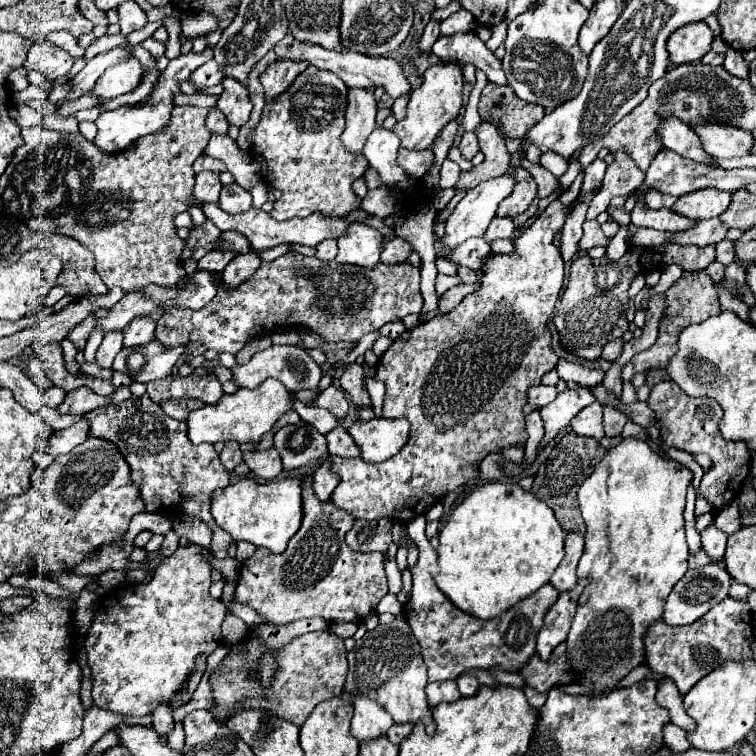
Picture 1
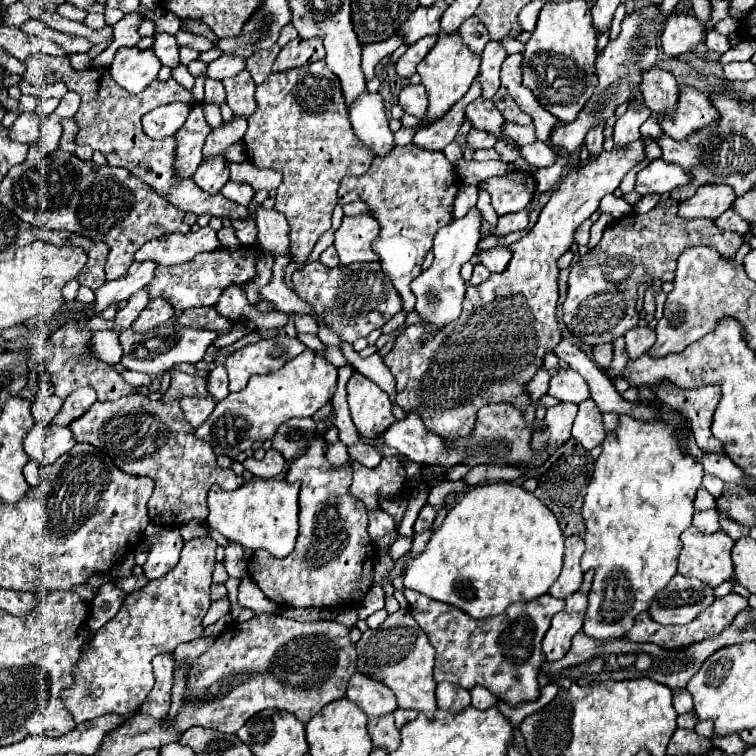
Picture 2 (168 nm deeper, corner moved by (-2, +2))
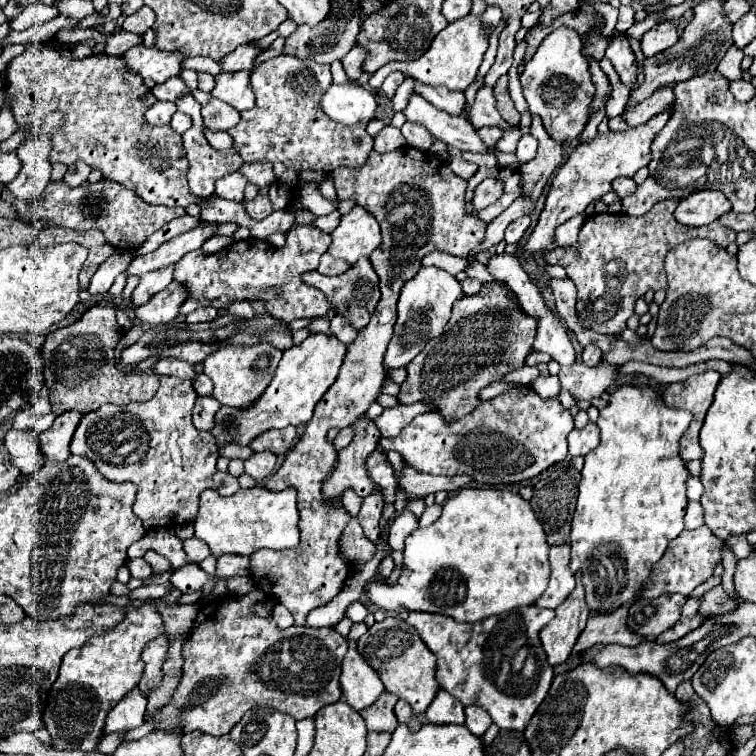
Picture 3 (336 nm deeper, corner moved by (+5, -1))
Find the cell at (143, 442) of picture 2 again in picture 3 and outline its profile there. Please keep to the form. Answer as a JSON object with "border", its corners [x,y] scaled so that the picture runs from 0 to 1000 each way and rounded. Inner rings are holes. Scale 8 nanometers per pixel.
{"border":[[[213,499],[213,512],[200,530],[192,533],[171,533],[171,536],[134,536],[134,541],[110,549],[97,583],[94,599],[115,604],[123,610],[128,623],[144,636],[165,639],[173,636],[181,642],[181,657],[176,668],[176,679],[189,689],[194,700],[200,697],[231,697],[261,681],[263,655],[271,647],[284,647],[292,655],[308,655],[319,647],[313,631],[303,626],[287,623],[287,589],[279,573],[261,570],[253,560],[255,538],[261,520],[253,504],[242,504],[234,499]]]}

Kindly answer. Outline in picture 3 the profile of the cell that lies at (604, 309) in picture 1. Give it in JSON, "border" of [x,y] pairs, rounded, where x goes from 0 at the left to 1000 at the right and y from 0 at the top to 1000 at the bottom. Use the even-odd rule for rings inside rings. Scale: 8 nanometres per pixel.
{"border":[[[877,263],[851,287],[787,282],[776,287],[758,327],[737,327],[724,335],[726,345],[747,353],[753,369],[763,377],[763,414],[776,435],[811,435],[792,440],[819,443],[829,433],[827,427],[837,417],[837,406],[845,393],[851,393],[858,382],[882,382],[877,343],[893,324],[909,316],[935,313],[959,329],[967,319],[972,319],[972,306],[951,292],[943,292],[933,300],[909,300],[896,295],[890,287],[893,274],[896,263]]]}

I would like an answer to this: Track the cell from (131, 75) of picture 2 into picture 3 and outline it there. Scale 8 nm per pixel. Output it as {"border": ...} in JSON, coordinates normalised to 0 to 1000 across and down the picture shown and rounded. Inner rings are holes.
{"border":[[[179,60],[165,73],[165,86],[184,97],[187,102],[200,102],[205,110],[218,110],[226,102],[239,99],[242,91],[242,67],[213,67],[208,62],[192,62]]]}

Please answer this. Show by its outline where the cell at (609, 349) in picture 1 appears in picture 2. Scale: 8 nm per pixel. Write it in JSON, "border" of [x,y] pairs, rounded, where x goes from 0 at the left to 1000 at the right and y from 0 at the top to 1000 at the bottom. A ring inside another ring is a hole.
{"border":[[[796,455],[796,458],[786,458],[786,476],[794,487],[804,487],[810,479],[810,455]]]}

